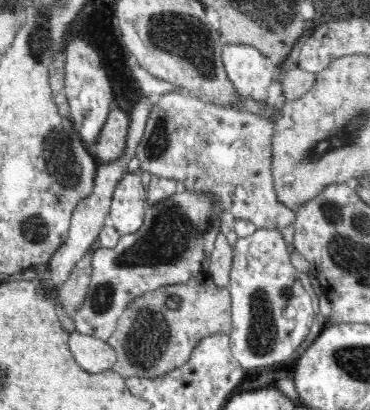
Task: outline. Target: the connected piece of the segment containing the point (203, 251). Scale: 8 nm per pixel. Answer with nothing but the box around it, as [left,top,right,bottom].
[74,188,221,342]

